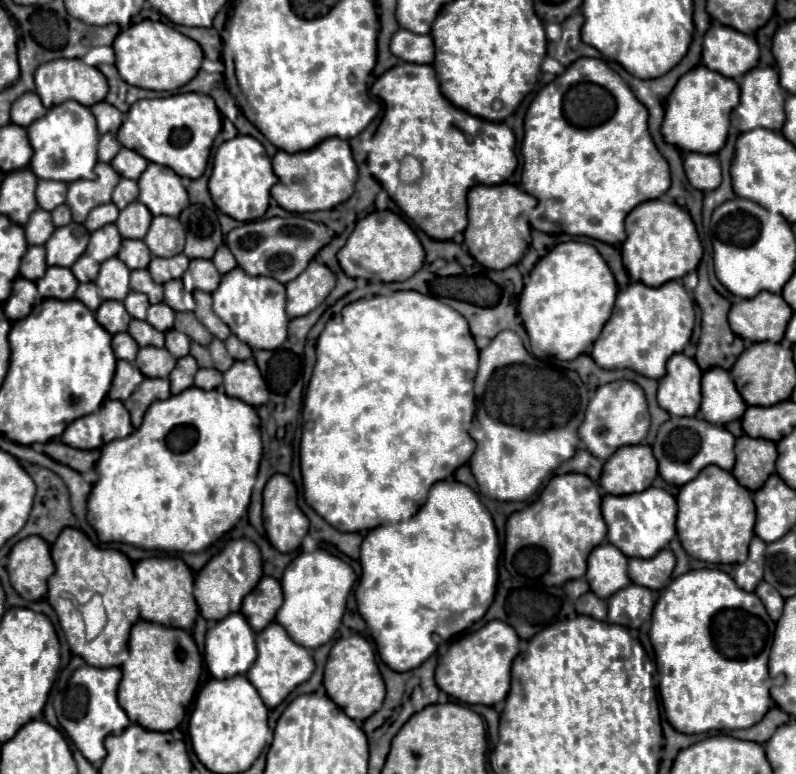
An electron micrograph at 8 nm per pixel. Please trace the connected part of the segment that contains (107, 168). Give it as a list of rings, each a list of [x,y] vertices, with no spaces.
[[[99,162],[95,166],[95,180],[77,180],[69,184],[69,192],[67,192],[67,202],[73,214],[73,222],[83,224],[87,214],[101,204],[111,202],[111,194],[113,188],[117,186],[117,172],[111,168],[111,164]]]

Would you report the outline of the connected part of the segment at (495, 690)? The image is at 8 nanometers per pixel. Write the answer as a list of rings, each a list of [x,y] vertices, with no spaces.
[[[493,620],[485,624],[481,630],[467,634],[459,640],[453,640],[449,644],[449,650],[441,656],[437,664],[435,682],[439,690],[453,696],[455,700],[461,700],[465,704],[495,706],[503,702],[509,692],[511,662],[517,656],[517,652],[519,652],[517,632],[501,620]]]

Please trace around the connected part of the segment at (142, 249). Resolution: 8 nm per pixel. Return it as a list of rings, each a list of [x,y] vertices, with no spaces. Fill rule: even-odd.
[[[123,240],[117,256],[127,264],[129,270],[147,268],[149,260],[151,260],[151,252],[143,240]]]

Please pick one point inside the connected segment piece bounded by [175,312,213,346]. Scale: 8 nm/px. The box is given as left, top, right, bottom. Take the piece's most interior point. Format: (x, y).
(186, 322)

